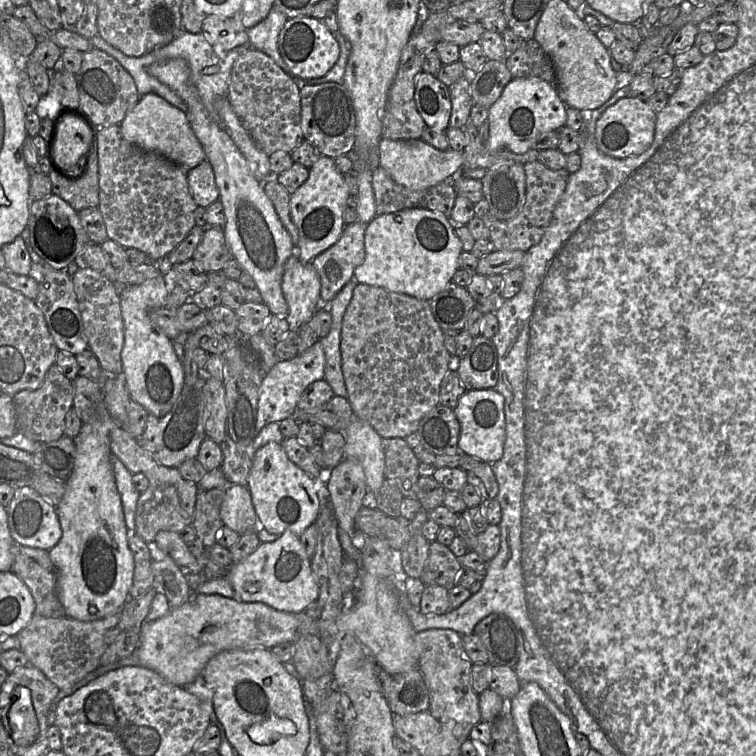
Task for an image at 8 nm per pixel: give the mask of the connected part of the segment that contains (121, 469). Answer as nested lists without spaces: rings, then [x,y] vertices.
[[[111,454],[111,464],[116,487],[121,496],[127,530],[136,533],[135,515],[137,502],[141,493],[135,488],[132,482],[133,474],[125,467],[122,461],[113,454]]]

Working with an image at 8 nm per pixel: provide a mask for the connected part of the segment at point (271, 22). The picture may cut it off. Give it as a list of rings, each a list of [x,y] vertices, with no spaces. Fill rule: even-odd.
[[[273,6],[264,20],[247,29],[247,34],[252,48],[264,52],[285,73],[290,74],[278,49],[278,36],[287,19],[287,16],[280,9]]]

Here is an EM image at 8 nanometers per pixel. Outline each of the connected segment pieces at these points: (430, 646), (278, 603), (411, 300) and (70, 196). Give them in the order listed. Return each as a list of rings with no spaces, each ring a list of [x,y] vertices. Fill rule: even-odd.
[[[450,629],[416,632],[415,648],[419,652],[419,669],[430,691],[430,714],[446,726],[460,741],[469,738],[472,728],[482,721],[479,694],[472,687],[472,662],[463,646],[462,635]]]
[[[285,531],[273,542],[260,543],[257,549],[226,570],[235,596],[243,602],[260,602],[276,610],[297,613],[317,601],[319,588],[310,560],[299,536]]]
[[[357,283],[343,317],[341,357],[352,410],[356,418],[369,423],[382,439],[405,439],[417,431],[422,418],[440,404],[440,385],[454,364],[429,301],[363,283]]]
[[[98,133],[89,159],[86,175],[78,181],[69,181],[50,171],[52,193],[66,201],[79,212],[88,207],[99,206],[99,173],[98,173]]]

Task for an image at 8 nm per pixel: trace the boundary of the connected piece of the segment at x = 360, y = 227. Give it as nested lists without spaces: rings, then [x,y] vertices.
[[[361,221],[345,225],[339,240],[311,261],[320,278],[323,304],[329,304],[346,283],[354,279],[355,268],[363,263],[366,226]]]

